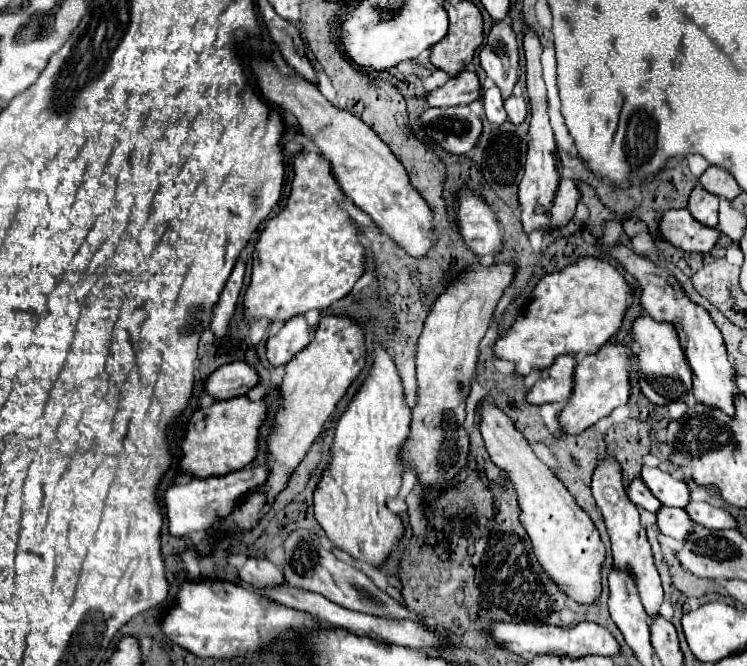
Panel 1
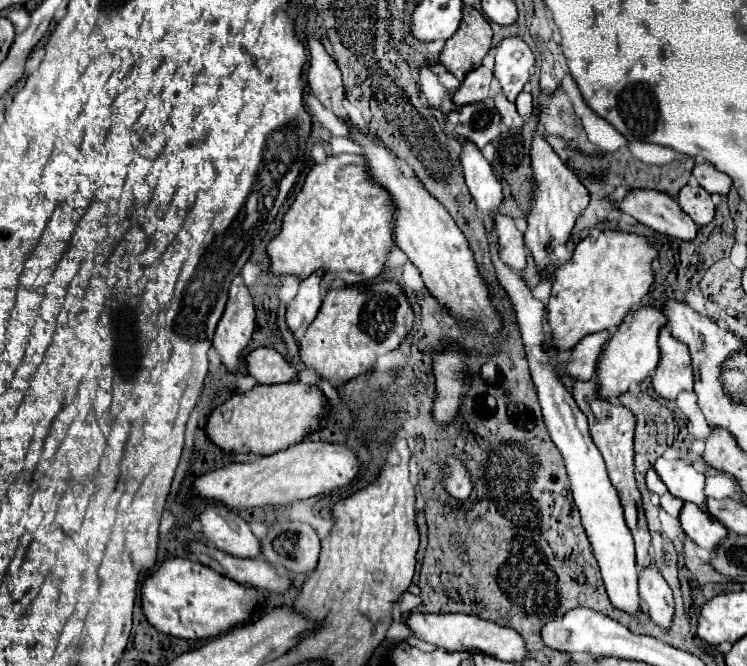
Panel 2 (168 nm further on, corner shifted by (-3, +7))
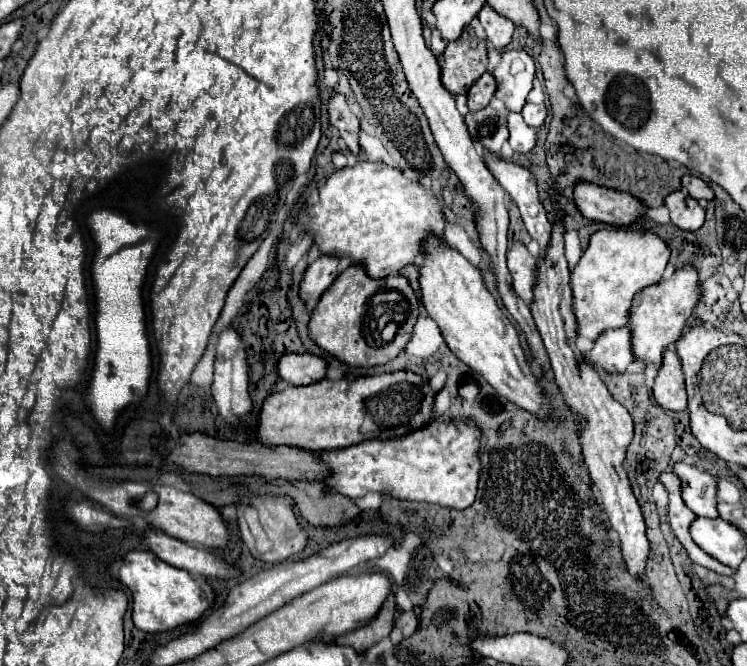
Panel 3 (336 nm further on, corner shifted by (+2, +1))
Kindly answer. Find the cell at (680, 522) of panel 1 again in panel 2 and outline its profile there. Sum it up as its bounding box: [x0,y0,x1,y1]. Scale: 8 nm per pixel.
[679,504,729,550]

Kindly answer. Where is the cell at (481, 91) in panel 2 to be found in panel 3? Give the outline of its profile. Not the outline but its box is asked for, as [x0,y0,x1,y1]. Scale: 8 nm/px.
[468,74,496,112]

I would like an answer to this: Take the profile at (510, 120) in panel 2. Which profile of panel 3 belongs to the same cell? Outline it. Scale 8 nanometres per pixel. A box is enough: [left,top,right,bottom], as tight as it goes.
[508,112,536,152]

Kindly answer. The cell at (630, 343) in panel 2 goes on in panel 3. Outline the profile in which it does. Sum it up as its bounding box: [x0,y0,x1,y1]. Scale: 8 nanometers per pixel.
[628,266,700,368]

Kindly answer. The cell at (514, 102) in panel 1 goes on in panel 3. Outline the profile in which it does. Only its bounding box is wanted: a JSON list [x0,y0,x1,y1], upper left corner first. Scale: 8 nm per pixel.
[522,102,546,128]

